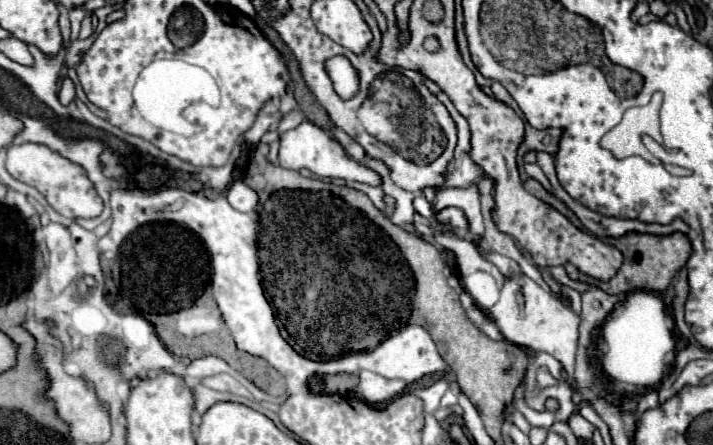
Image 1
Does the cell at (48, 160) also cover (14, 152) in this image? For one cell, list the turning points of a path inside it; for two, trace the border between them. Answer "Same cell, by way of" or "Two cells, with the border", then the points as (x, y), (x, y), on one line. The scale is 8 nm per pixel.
Same cell, by way of (31, 154)

